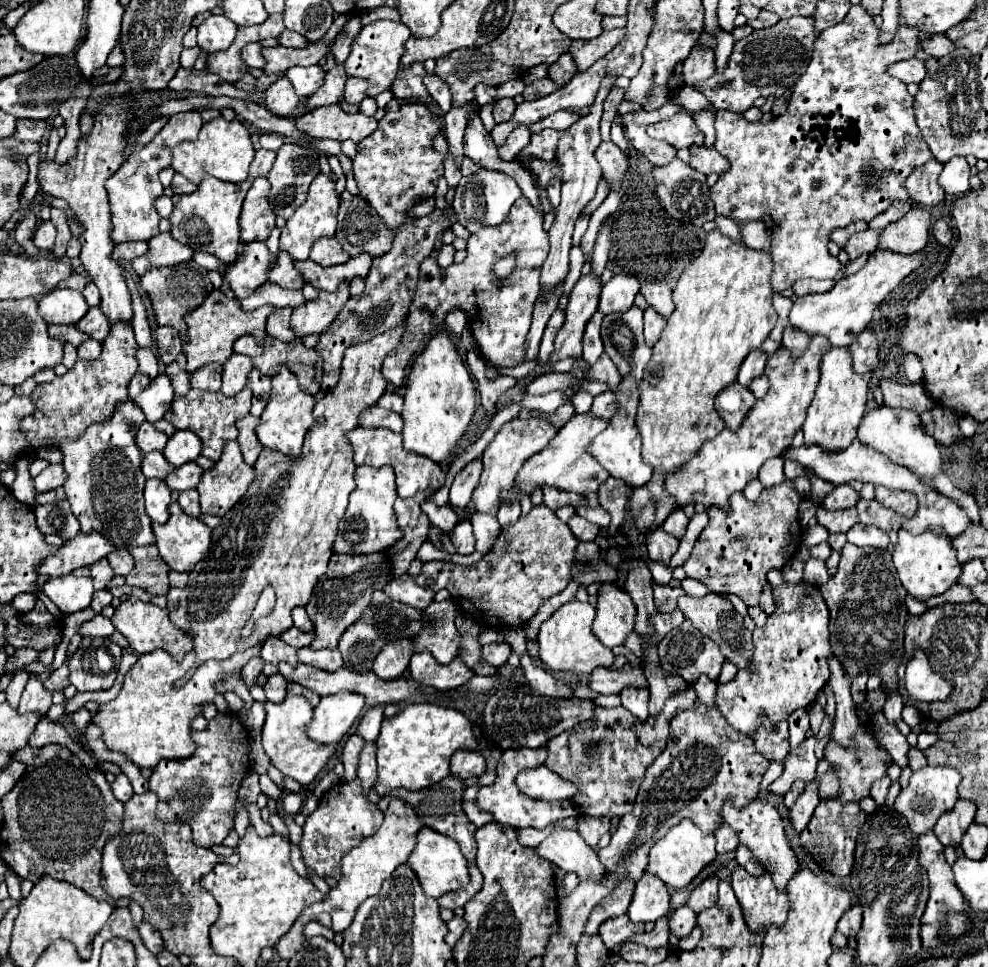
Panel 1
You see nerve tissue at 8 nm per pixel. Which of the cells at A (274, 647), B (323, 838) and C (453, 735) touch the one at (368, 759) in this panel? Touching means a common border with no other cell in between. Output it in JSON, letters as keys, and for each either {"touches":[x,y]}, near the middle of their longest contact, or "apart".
{"A":"apart","B":{"touches":[362,786]},"C":{"touches":[376,764]}}

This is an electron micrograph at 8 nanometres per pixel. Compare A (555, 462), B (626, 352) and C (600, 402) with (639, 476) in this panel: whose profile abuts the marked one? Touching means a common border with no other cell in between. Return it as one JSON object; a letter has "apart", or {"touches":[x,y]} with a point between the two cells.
{"A":{"touches":[593,456]},"B":{"touches":[632,376]},"C":{"touches":[616,402]}}

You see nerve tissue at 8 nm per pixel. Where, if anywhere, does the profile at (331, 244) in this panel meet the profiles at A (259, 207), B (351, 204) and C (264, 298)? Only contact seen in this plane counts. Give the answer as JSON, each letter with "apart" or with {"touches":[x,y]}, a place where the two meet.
{"A":"apart","B":{"touches":[342,246]},"C":"apart"}

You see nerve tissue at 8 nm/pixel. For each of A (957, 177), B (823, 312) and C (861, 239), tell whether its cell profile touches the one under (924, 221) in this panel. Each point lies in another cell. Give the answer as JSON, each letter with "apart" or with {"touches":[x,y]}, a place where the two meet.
{"A":"apart","B":{"touches":[900,252]},"C":{"touches":[878,239]}}

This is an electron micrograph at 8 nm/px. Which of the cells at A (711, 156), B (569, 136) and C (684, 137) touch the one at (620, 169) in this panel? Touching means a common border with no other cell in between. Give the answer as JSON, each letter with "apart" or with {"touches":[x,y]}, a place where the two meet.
{"A":"apart","B":{"touches":[597,160]},"C":"apart"}

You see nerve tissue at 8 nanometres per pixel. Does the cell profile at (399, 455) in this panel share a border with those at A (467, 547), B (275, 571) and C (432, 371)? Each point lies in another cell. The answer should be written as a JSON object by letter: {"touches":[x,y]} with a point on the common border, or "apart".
{"A":"apart","B":{"touches":[350,445]},"C":{"touches":[419,453]}}

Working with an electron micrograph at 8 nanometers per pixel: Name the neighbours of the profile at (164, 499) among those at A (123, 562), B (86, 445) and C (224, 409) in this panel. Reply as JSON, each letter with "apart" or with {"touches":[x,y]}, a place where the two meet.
{"A":"apart","B":{"touches":[144,501]},"C":"apart"}

